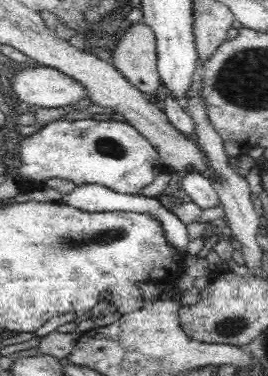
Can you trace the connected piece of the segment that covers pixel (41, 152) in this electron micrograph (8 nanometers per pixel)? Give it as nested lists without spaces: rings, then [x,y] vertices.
[[[55,119],[48,122],[38,132],[23,139],[20,147],[22,166],[19,172],[22,181],[36,181],[40,185],[49,178],[59,177],[73,181],[76,185],[97,183],[121,194],[137,194],[141,189],[155,181],[155,178],[166,170],[159,163],[155,150],[144,141],[137,130],[125,121],[117,120],[64,120]]]

